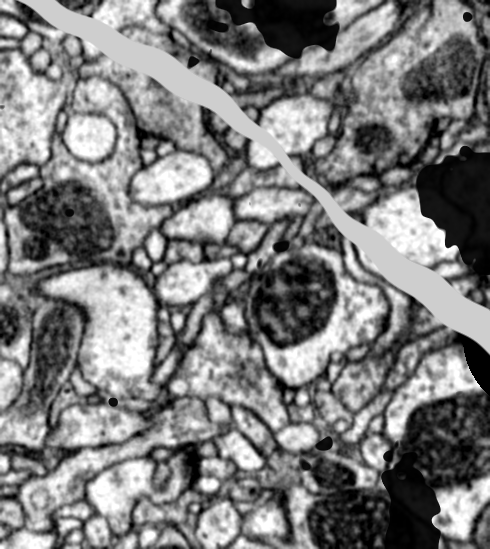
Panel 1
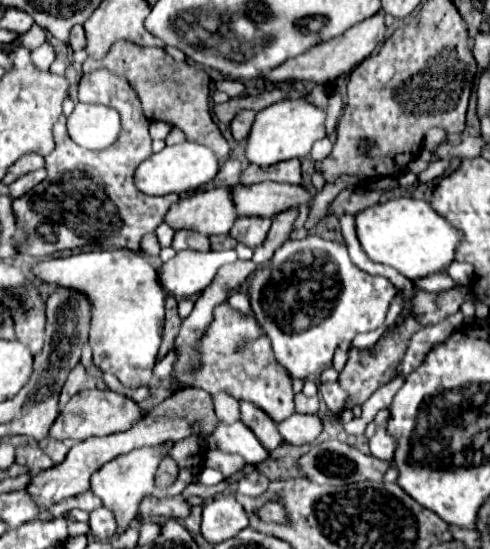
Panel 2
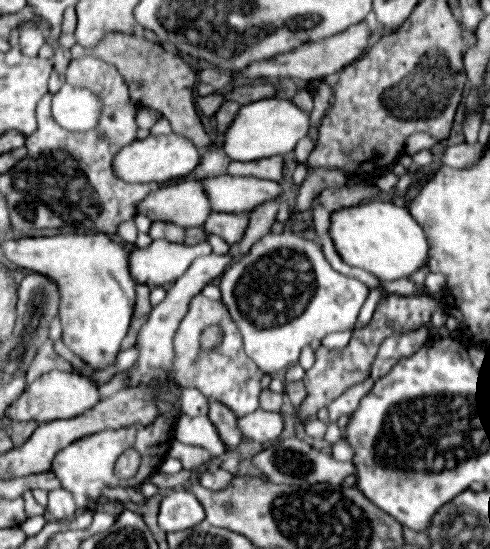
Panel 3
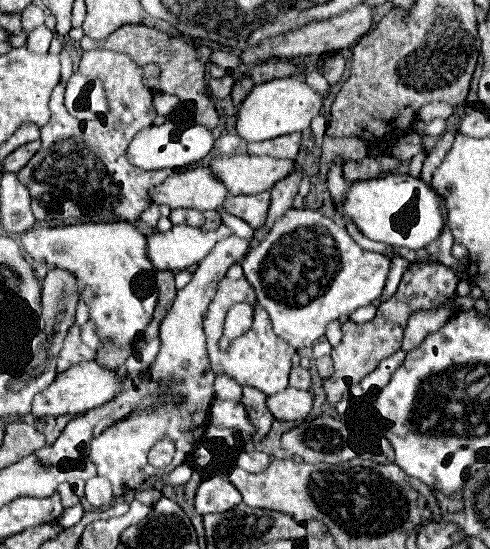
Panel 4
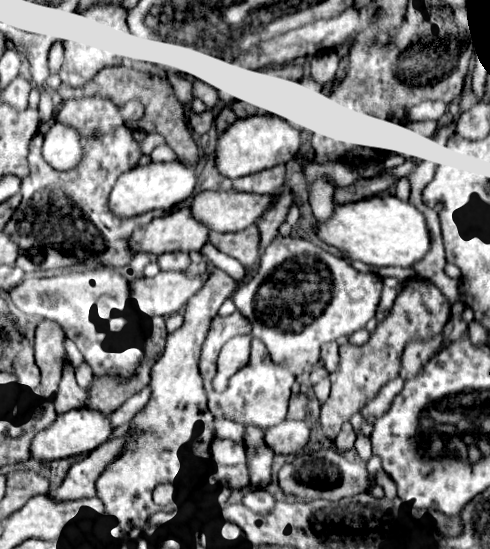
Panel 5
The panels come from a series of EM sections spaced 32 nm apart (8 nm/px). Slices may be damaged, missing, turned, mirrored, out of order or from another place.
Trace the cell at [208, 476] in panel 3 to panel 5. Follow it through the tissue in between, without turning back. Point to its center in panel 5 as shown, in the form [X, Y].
[258, 500]

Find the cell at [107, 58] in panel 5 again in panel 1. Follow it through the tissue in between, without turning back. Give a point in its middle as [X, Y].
[132, 1]

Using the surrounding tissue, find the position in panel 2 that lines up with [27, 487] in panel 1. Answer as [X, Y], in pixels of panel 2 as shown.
[33, 479]

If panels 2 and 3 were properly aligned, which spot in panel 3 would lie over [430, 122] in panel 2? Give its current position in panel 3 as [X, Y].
[415, 129]

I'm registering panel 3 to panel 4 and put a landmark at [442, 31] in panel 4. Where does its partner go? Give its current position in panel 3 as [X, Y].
[431, 61]

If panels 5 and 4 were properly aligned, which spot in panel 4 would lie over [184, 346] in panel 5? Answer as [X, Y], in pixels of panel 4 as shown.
[193, 302]

